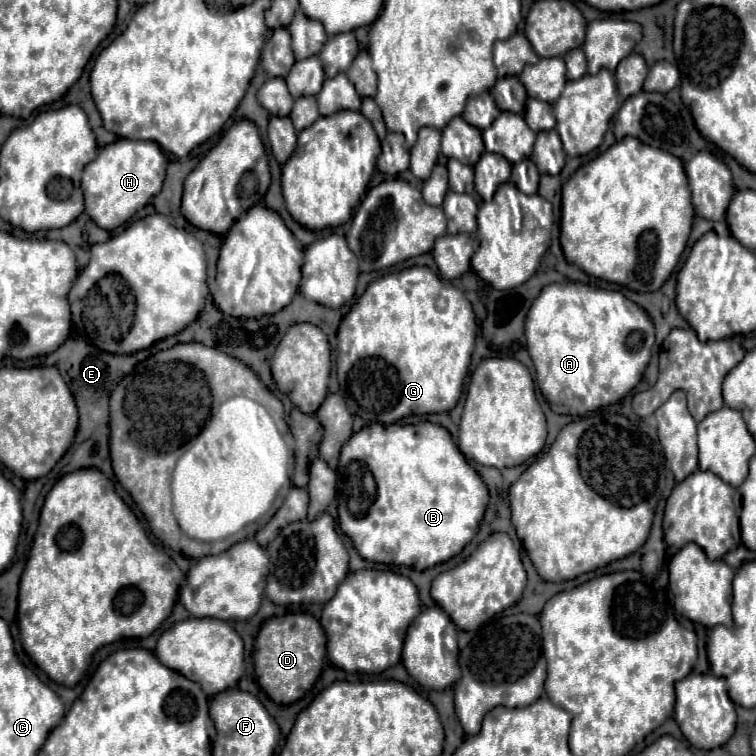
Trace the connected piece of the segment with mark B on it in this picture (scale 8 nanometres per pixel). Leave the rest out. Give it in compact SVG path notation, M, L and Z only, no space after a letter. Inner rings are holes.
M431 421L416 425L371 423L363 427L347 441L347 445L343 445L337 477L341 531L351 537L363 559L385 565L429 569L449 561L475 537L489 501L483 479L467 463L449 431Z

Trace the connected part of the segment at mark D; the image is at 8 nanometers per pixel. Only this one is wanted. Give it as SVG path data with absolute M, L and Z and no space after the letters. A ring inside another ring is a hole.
M289 613L283 617L271 617L263 623L255 639L255 675L259 687L281 705L299 701L317 681L325 659L327 635L319 621L309 613Z

